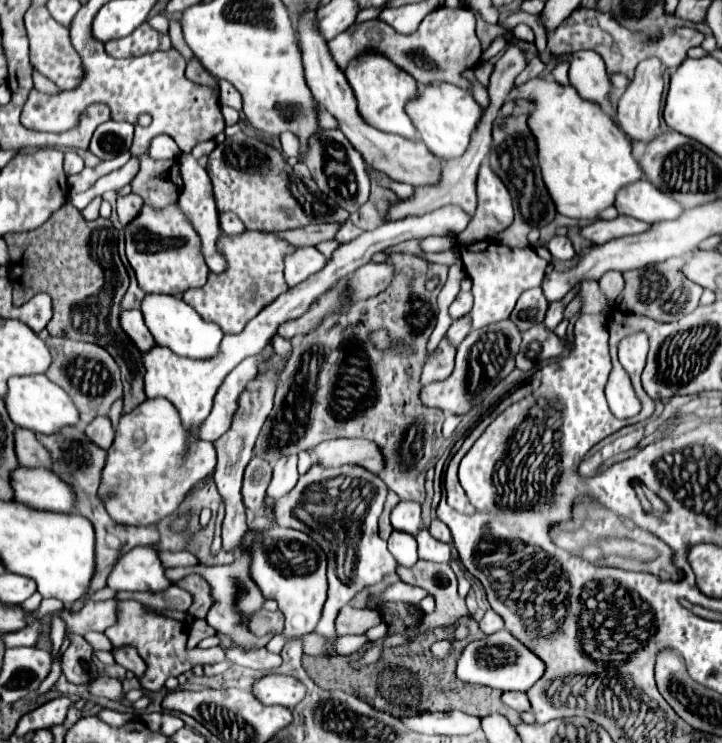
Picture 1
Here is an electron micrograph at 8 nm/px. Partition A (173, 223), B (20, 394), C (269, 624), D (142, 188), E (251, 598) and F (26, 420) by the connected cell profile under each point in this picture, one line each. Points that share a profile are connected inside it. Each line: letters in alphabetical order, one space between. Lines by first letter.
A
B F
C
D
E

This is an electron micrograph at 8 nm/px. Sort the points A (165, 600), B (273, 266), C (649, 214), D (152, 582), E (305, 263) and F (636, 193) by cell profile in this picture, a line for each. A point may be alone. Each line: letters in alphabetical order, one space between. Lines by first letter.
A
B
C F
D
E

